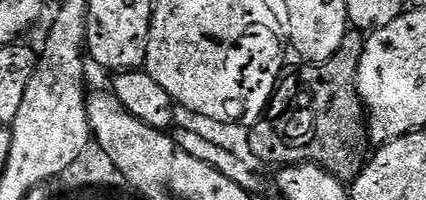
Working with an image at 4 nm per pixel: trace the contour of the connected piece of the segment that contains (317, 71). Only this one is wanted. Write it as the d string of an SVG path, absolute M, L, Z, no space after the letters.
M348 31L344 35L342 40L342 46L327 61L319 61L317 64L309 66L307 68L307 86L302 88L302 94L300 95L300 107L290 109L286 103L284 97L276 99L278 103L276 105L270 105L273 107L272 117L270 119L260 119L257 125L251 126L250 130L250 149L253 158L258 162L262 161L266 165L278 165L277 167L285 167L287 165L318 165L322 169L327 169L333 177L337 177L339 181L343 183L353 183L360 174L362 169L366 166L368 160L368 149L366 153L366 145L368 146L368 134L367 134L367 114L364 112L361 95L358 93L358 89L355 85L357 79L358 61L361 59L362 47L364 37L361 32Z

